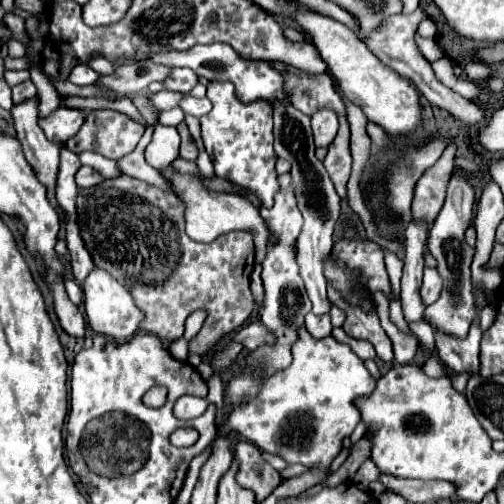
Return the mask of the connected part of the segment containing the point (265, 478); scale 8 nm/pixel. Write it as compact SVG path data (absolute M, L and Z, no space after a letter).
M246 439L234 445L234 459L238 463L236 481L242 487L254 491L258 503L268 497L272 489L282 481L280 473L262 459L262 451Z

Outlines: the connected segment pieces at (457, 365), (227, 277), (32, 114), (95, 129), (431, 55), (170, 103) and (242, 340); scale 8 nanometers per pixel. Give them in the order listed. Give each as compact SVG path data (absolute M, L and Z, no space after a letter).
M476 317L474 327L470 327L468 337L444 337L444 333L434 331L436 339L436 351L438 357L456 373L460 371L472 371L478 373L478 353L480 353L480 341L482 341L484 329L480 327L480 319Z
M120 175L116 179L108 179L96 187L80 189L78 193L78 225L82 239L94 259L94 263L108 273L112 273L118 281L122 281L128 289L136 307L144 313L144 321L140 329L152 335L158 335L166 341L176 341L184 335L184 321L196 309L206 309L208 319L202 325L200 333L190 341L190 351L204 355L218 341L232 331L240 329L244 321L254 311L254 297L250 291L250 273L254 269L254 239L252 233L230 231L218 237L212 243L196 243L184 233L182 223L182 201L162 191L146 181Z
M30 99L12 107L16 137L24 149L24 157L36 171L36 177L48 187L48 199L54 207L56 201L56 169L60 165L60 147L44 137L38 125L38 99Z
M96 109L88 113L80 133L68 141L68 149L74 153L94 151L108 159L118 159L132 153L142 135L144 125L132 117L110 109Z
M416 35L416 43L418 43L418 47L420 47L420 53L432 63L432 61L436 61L436 59L440 59L444 53L442 53L442 49L438 47L438 43L434 41L434 39L422 39L422 37L418 37Z
M164 89L164 91L160 91L160 93L154 93L150 99L152 99L152 103L156 105L156 109L160 109L160 111L168 111L168 109L178 107L178 101L182 99L182 95Z
M252 321L250 325L244 325L240 331L232 333L232 341L244 345L248 351L252 351L252 347L256 349L262 341L272 343L272 341L268 341L268 333L260 321Z

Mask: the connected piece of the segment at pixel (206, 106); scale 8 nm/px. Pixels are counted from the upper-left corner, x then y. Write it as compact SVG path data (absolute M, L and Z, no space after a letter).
M184 97L180 101L180 107L184 113L188 115L194 115L194 117L202 117L202 115L208 115L210 109L212 109L212 103L208 101L208 97L204 99L196 99L196 97Z

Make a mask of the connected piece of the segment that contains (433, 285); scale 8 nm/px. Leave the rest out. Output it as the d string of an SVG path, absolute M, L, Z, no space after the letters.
M424 267L424 283L420 287L420 295L424 305L432 305L434 301L438 301L442 291L442 281L440 281L440 273L436 273L436 269Z

